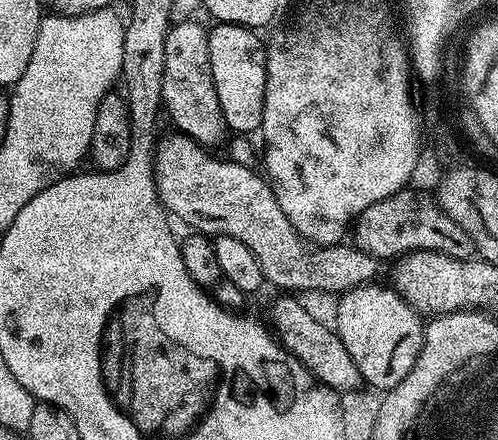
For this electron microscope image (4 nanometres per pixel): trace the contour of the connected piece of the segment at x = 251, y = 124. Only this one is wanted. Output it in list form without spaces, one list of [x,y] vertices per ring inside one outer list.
[[[213,23],[208,28],[210,46],[210,70],[214,78],[214,90],[218,90],[218,106],[222,106],[224,127],[232,134],[252,134],[259,129],[264,113],[264,95],[266,94],[266,66],[268,54],[266,44],[259,40],[257,33],[241,24]]]

